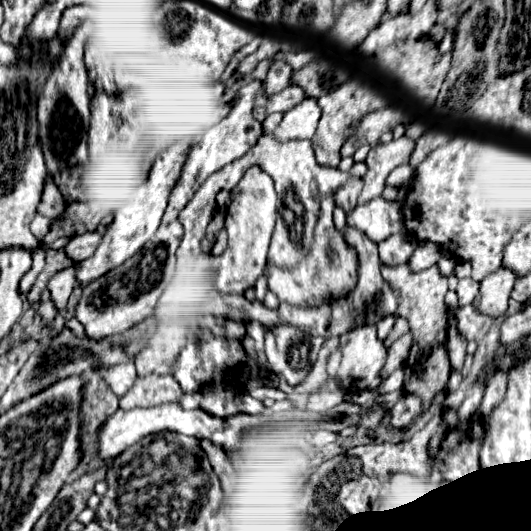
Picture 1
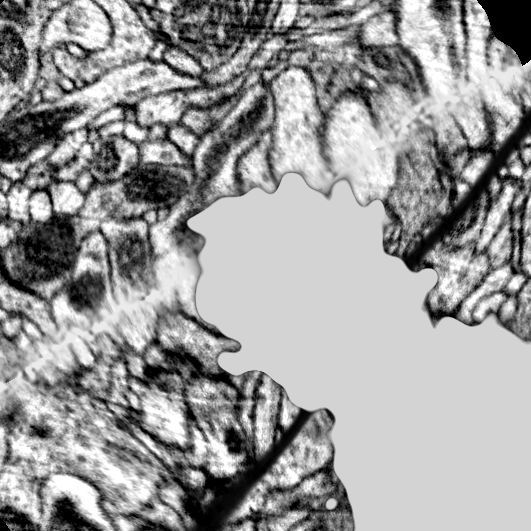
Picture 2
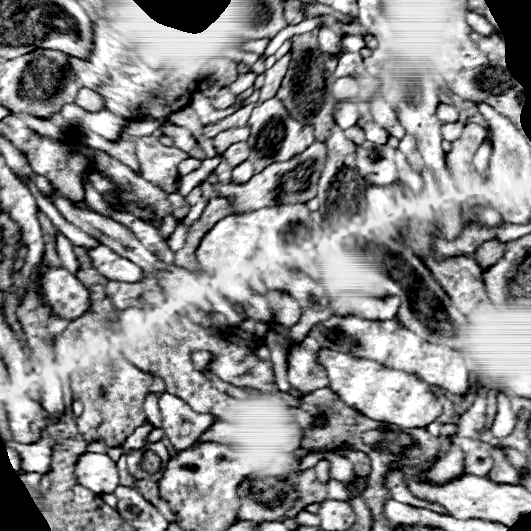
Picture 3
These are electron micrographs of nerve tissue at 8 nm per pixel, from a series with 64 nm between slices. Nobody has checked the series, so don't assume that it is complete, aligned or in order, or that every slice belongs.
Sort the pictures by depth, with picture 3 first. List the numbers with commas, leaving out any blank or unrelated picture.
3, 2, 1

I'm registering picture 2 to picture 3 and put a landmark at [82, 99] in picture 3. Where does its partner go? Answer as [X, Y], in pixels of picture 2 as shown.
[175, 506]

